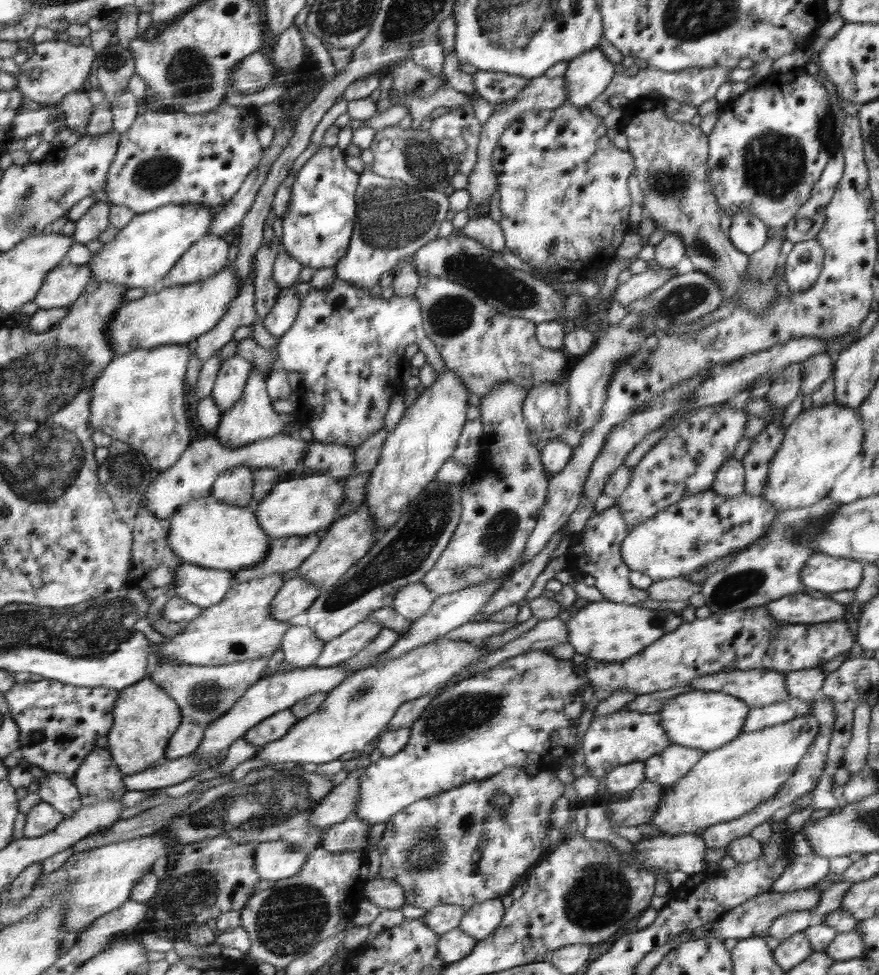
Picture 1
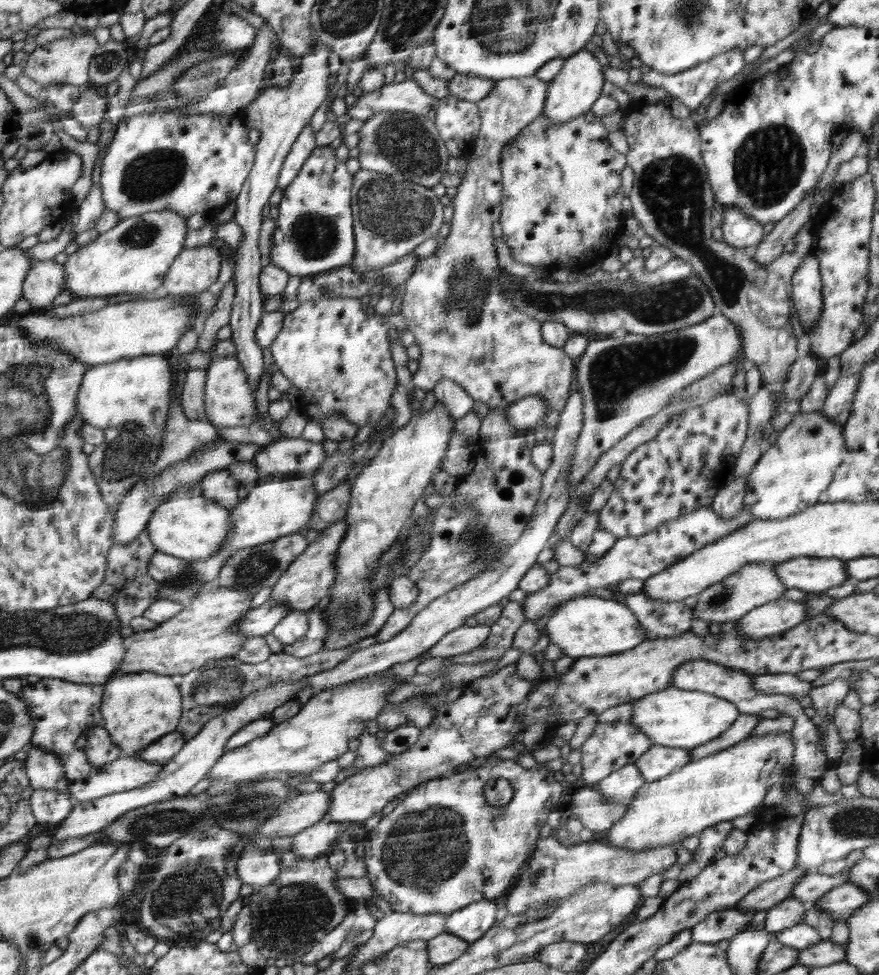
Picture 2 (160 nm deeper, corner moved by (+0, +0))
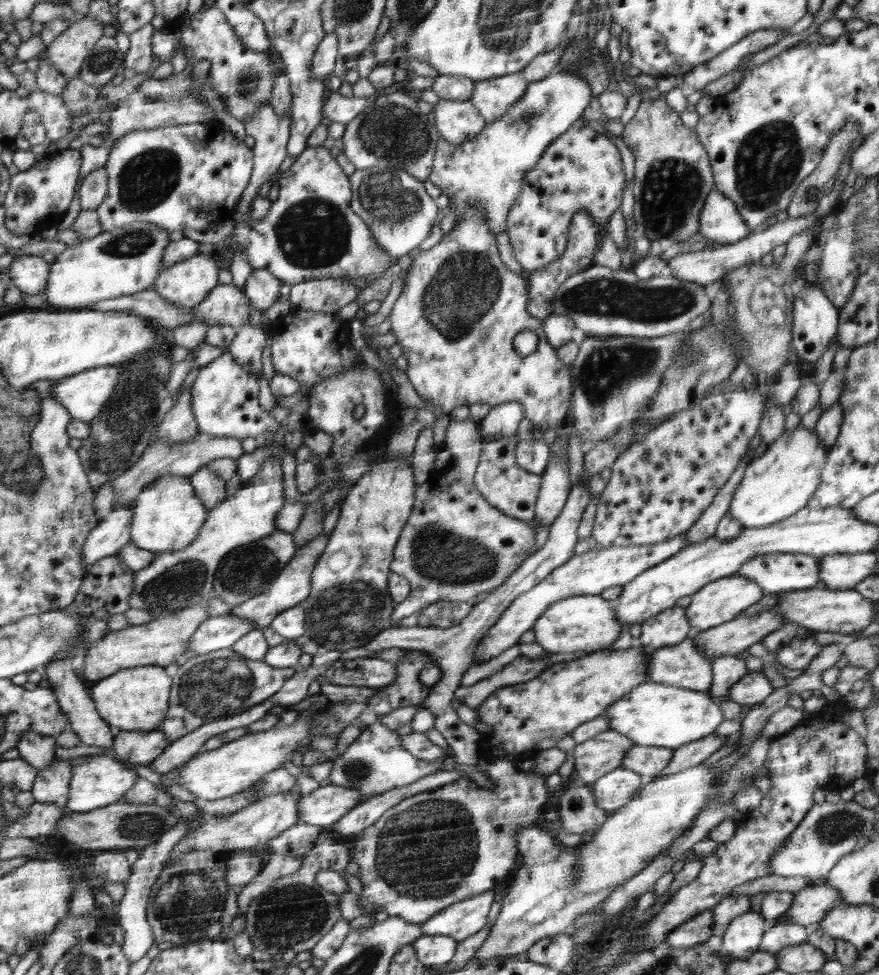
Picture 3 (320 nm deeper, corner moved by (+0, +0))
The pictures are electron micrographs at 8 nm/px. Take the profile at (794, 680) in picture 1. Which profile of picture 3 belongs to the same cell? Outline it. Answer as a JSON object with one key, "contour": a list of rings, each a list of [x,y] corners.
{"contour":[[[748,672],[742,680],[730,687],[730,701],[741,705],[762,703],[776,688],[772,687],[764,673]]]}

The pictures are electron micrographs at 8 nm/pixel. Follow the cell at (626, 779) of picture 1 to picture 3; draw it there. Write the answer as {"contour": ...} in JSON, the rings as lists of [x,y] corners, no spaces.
{"contour":[[[622,766],[615,768],[591,784],[595,802],[610,816],[627,805],[642,788],[642,785],[642,775],[638,771],[628,770]]]}

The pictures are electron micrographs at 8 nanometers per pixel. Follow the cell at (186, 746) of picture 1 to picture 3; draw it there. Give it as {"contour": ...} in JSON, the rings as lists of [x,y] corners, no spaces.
{"contour":[[[159,729],[121,730],[115,736],[112,750],[117,758],[129,760],[135,764],[148,765],[157,756],[160,756],[170,743],[166,735]]]}

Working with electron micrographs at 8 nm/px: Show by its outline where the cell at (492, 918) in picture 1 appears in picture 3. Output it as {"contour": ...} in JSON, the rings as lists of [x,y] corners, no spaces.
{"contour":[[[495,892],[468,898],[460,904],[452,905],[430,921],[424,922],[424,935],[444,935],[457,942],[464,941],[485,927],[491,907],[494,906]]]}

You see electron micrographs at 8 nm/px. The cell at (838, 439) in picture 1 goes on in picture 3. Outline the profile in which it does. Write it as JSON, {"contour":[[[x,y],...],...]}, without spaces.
{"contour":[[[802,424],[792,431],[786,430],[760,458],[745,467],[744,478],[732,496],[727,512],[742,522],[745,528],[775,525],[794,516],[800,509],[806,508],[812,494],[820,486],[828,452],[829,448],[820,443],[816,431],[806,430]]]}

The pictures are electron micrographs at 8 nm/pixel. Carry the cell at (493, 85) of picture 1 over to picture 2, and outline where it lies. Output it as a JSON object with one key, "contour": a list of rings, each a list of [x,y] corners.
{"contour":[[[458,73],[448,81],[448,95],[477,103],[482,98],[487,97],[490,91],[493,91],[496,82],[498,81],[481,78],[471,73]]]}

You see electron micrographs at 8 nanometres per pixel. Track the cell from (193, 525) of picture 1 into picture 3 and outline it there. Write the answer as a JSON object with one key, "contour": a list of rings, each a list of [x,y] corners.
{"contour":[[[162,476],[146,486],[133,502],[131,542],[137,548],[154,552],[186,550],[198,540],[209,514],[204,502],[196,496],[190,479],[184,476]]]}

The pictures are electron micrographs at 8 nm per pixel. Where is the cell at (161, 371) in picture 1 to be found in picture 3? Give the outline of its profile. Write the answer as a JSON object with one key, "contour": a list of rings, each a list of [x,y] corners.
{"contour":[[[114,366],[83,370],[59,379],[55,398],[67,407],[73,420],[90,423],[103,413],[114,396],[118,376],[122,376],[122,370]]]}

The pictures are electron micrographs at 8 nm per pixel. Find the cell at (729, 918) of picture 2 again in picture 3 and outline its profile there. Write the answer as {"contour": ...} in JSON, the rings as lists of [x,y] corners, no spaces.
{"contour":[[[712,910],[700,913],[698,917],[692,918],[691,921],[680,925],[674,933],[671,933],[666,941],[666,944],[676,948],[688,948],[694,945],[706,942],[712,935]]]}

